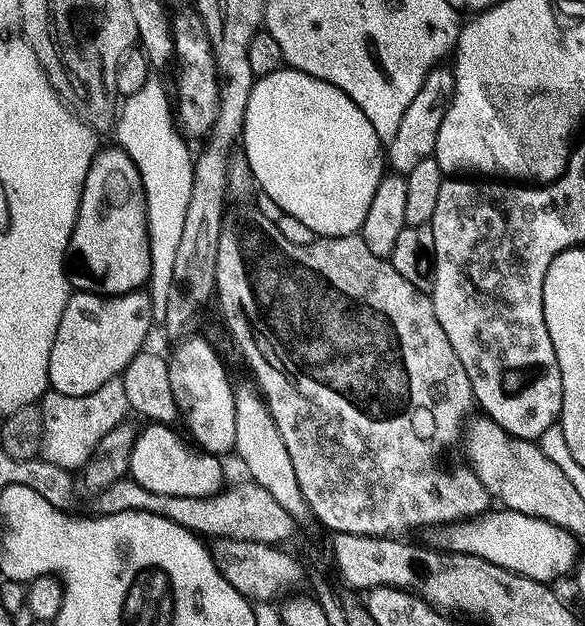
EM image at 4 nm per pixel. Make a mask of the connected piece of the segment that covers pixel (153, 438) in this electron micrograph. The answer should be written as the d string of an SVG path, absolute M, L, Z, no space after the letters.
M146 424L139 429L138 439L132 448L132 456L130 457L129 477L133 478L136 484L148 488L148 492L160 492L164 496L203 498L219 493L224 486L222 483L222 466L218 463L221 461L215 455L207 454L205 450L191 444L181 433L178 435L172 429L174 428L169 425L159 424Z

